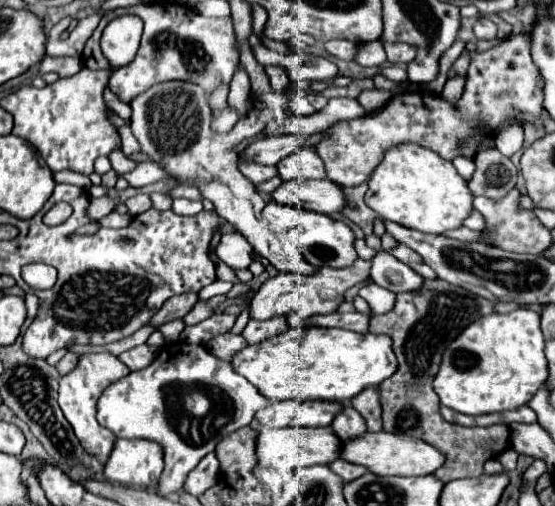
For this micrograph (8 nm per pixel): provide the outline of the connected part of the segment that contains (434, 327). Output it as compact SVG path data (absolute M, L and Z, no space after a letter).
M435 278L425 280L425 284L415 292L397 294L391 312L371 316L369 332L389 336L393 340L393 352L399 362L397 372L379 384L383 404L383 430L415 436L435 446L445 456L445 462L433 472L433 476L443 484L455 478L481 476L485 460L497 458L509 446L509 426L505 424L467 428L447 422L439 412L441 402L433 390L433 380L441 364L441 352L445 350L443 342L457 338L457 334L461 334L473 320L493 312L493 306L495 304L487 298Z

